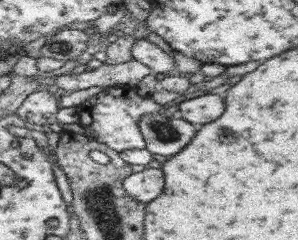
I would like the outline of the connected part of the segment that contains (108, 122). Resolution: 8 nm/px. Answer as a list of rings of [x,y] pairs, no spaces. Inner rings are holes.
[[[131,84],[111,87],[108,90],[90,97],[79,106],[79,123],[87,129],[85,133],[97,142],[117,150],[119,153],[130,149],[145,149],[147,142],[139,127],[139,120],[147,113],[158,113],[161,105],[150,96],[137,93],[137,88]]]

